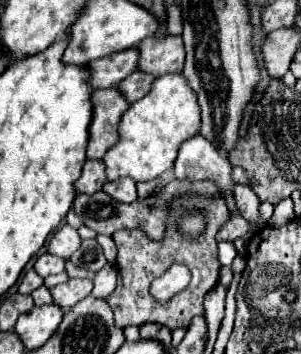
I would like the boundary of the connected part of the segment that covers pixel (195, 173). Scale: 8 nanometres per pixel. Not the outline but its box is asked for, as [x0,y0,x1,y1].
[174,132,238,214]

